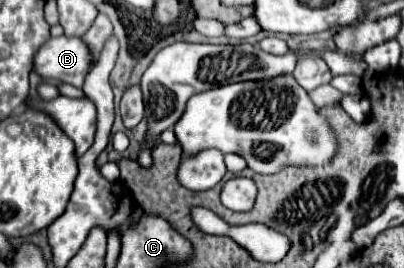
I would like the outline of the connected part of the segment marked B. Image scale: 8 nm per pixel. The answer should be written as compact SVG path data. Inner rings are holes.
M50 38L34 56L34 72L82 88L92 66L92 54L80 38Z

